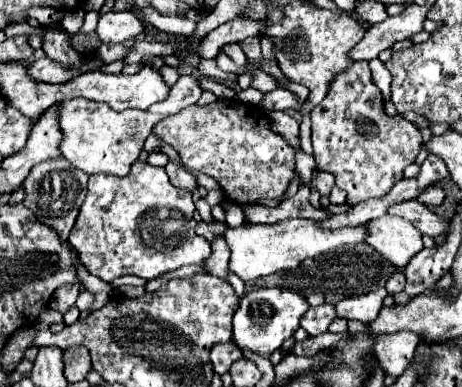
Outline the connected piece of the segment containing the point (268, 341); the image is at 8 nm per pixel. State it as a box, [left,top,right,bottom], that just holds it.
[234,287,308,357]

